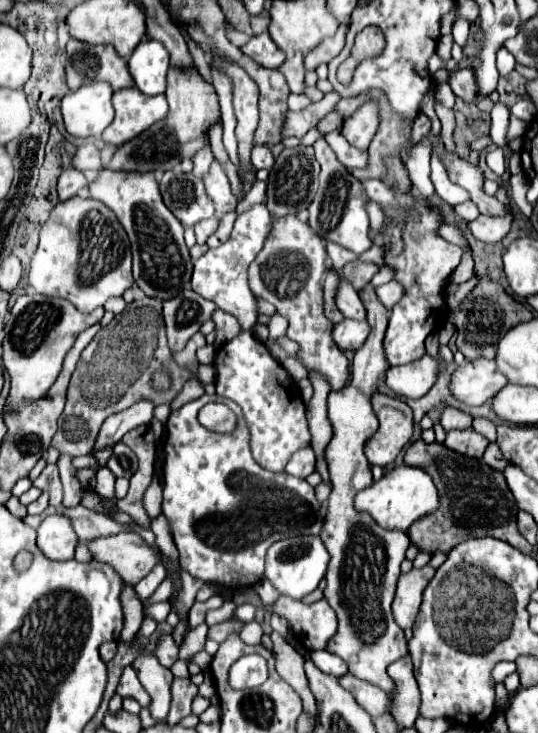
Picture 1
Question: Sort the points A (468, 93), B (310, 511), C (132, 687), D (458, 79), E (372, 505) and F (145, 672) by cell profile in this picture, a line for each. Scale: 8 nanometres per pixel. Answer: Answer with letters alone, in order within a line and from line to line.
A D
B
C
E
F

